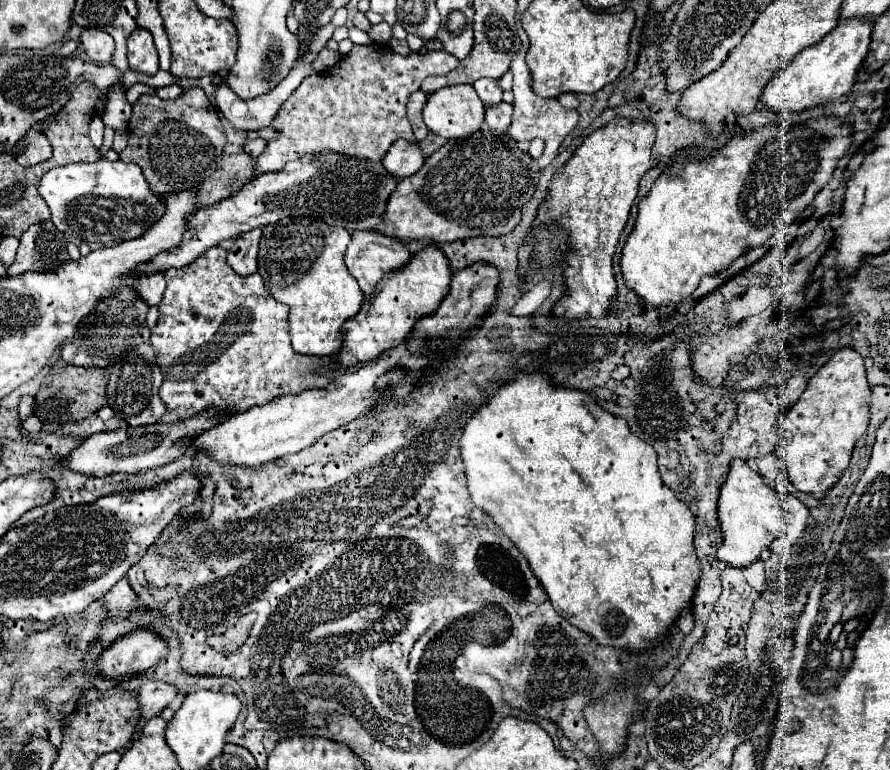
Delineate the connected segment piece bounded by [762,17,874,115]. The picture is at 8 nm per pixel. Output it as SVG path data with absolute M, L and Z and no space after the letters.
M868 17L842 19L830 31L830 35L822 37L822 41L818 41L816 45L802 49L790 61L790 65L786 65L786 69L782 69L774 79L770 79L770 83L764 87L762 101L776 113L790 115L848 93L854 85L856 73L862 61L866 59L866 53L870 47L870 35L874 29L872 25L874 25L874 19L868 19Z

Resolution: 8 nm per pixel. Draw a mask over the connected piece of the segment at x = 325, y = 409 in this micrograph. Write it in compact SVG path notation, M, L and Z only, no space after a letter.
M406 345L394 347L376 365L362 367L356 373L346 373L326 389L308 389L302 391L300 395L282 395L262 407L250 407L244 413L236 413L214 425L206 433L200 433L198 437L188 437L188 445L206 453L210 459L218 461L220 465L228 463L228 465L252 467L252 469L258 469L284 455L298 453L300 449L312 445L322 435L368 413L368 409L372 409L378 399L386 397L374 391L374 381L378 379L378 375L386 373L386 369L392 369L394 365L402 365L414 375L416 369L424 369L428 365L426 357L408 353L404 347Z

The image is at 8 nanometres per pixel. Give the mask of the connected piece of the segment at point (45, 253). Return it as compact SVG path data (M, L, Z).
M52 221L32 225L22 237L14 263L8 267L8 275L22 275L26 271L54 271L58 265L70 261L66 251L66 239Z

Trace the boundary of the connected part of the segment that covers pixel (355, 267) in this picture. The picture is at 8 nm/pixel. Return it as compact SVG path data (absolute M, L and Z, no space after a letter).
M354 231L344 259L364 295L370 297L376 283L386 273L404 267L412 255L398 239L390 239L376 231Z

